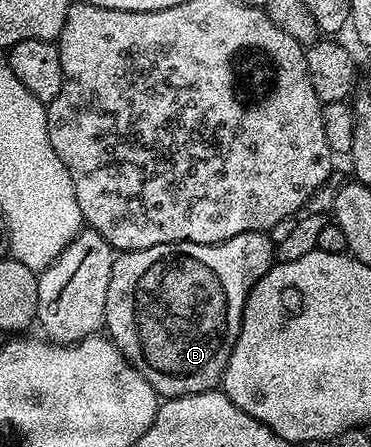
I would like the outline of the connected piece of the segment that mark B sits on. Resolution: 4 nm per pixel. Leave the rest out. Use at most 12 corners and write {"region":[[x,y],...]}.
{"region":[[266,232],[120,252],[105,333],[160,398],[215,389]]}

